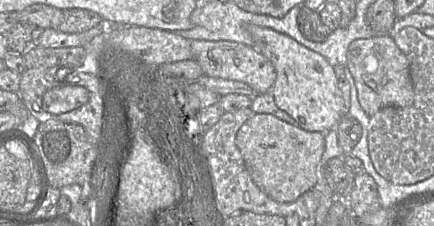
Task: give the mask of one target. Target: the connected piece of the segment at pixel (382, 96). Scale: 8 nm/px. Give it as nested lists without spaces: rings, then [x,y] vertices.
[[[390,35],[352,41],[347,51],[346,68],[351,72],[362,109],[372,116],[387,106],[409,107],[414,102],[414,88],[409,62]]]

